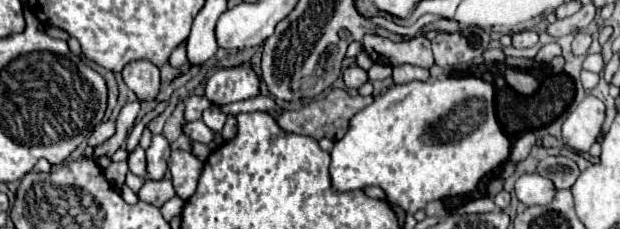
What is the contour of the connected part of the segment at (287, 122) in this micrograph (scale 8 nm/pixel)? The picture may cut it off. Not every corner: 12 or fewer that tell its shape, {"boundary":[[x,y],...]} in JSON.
{"boundary":[[331,89],[321,101],[285,111],[287,133],[339,141],[373,97]]}

